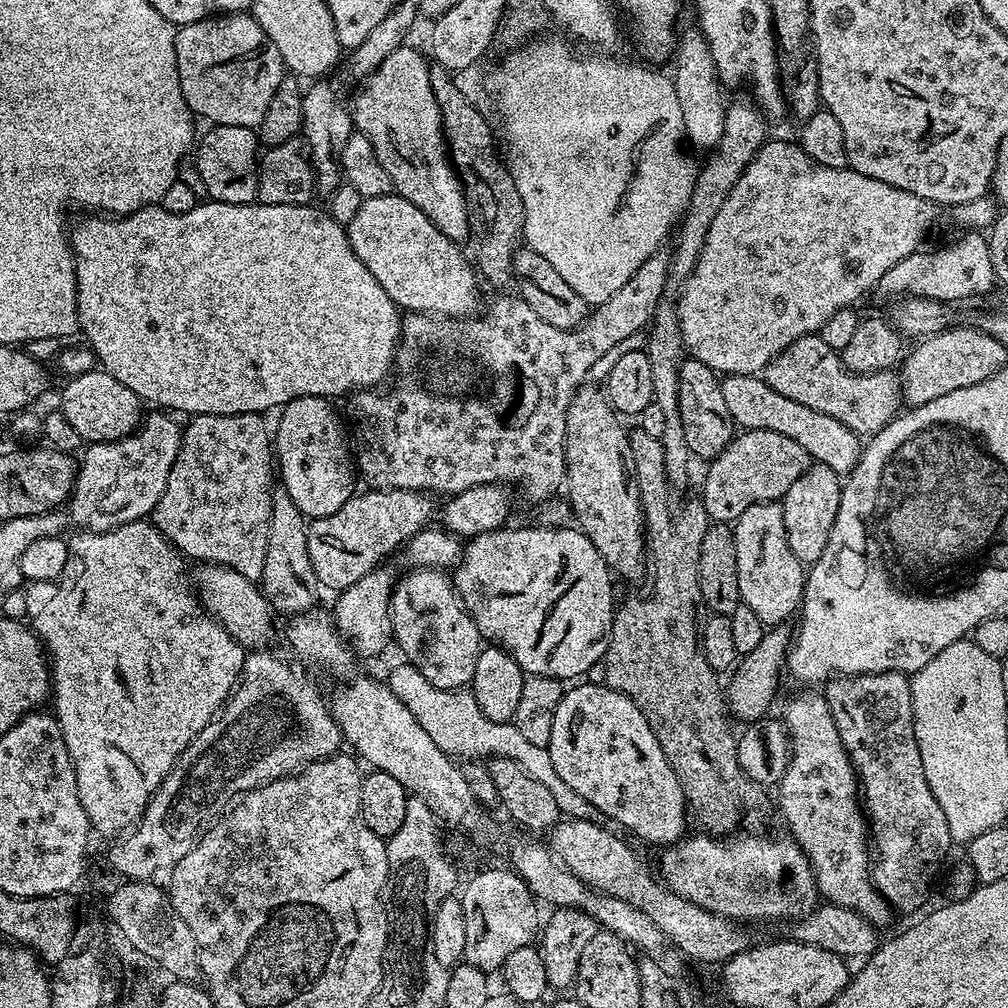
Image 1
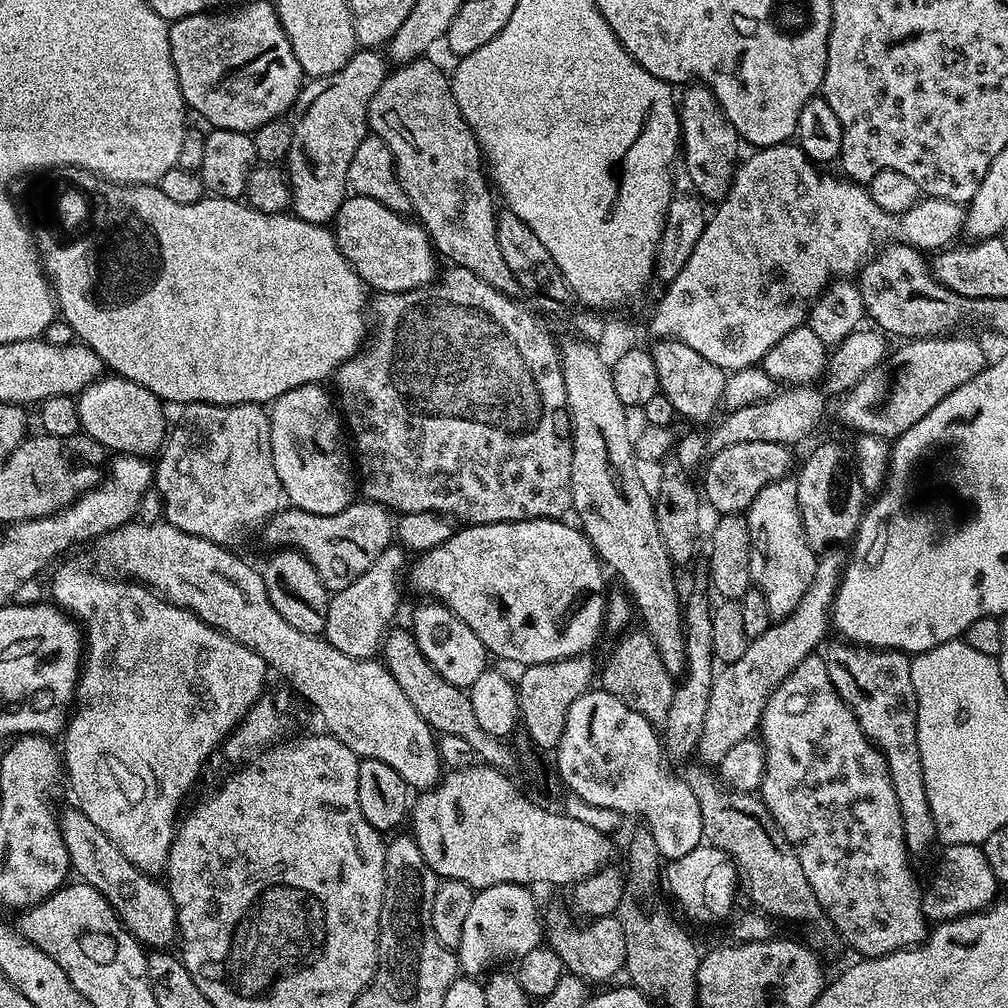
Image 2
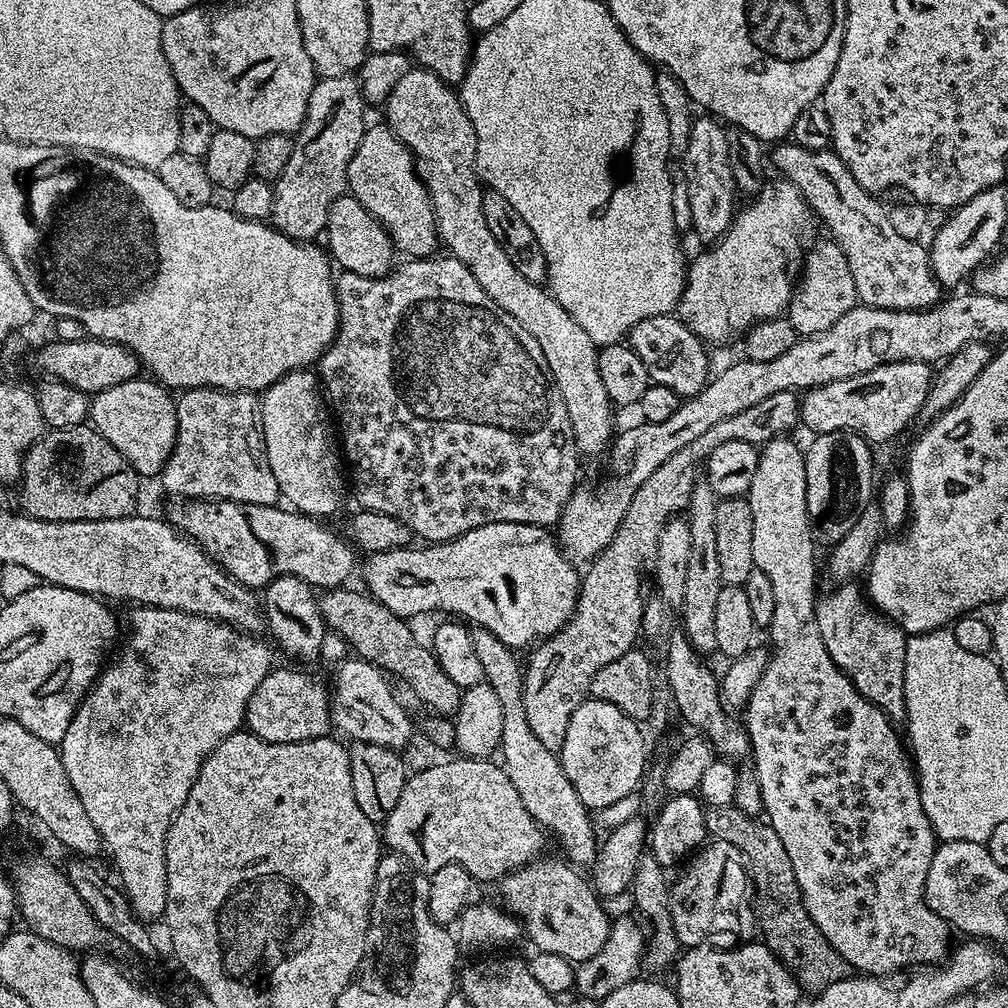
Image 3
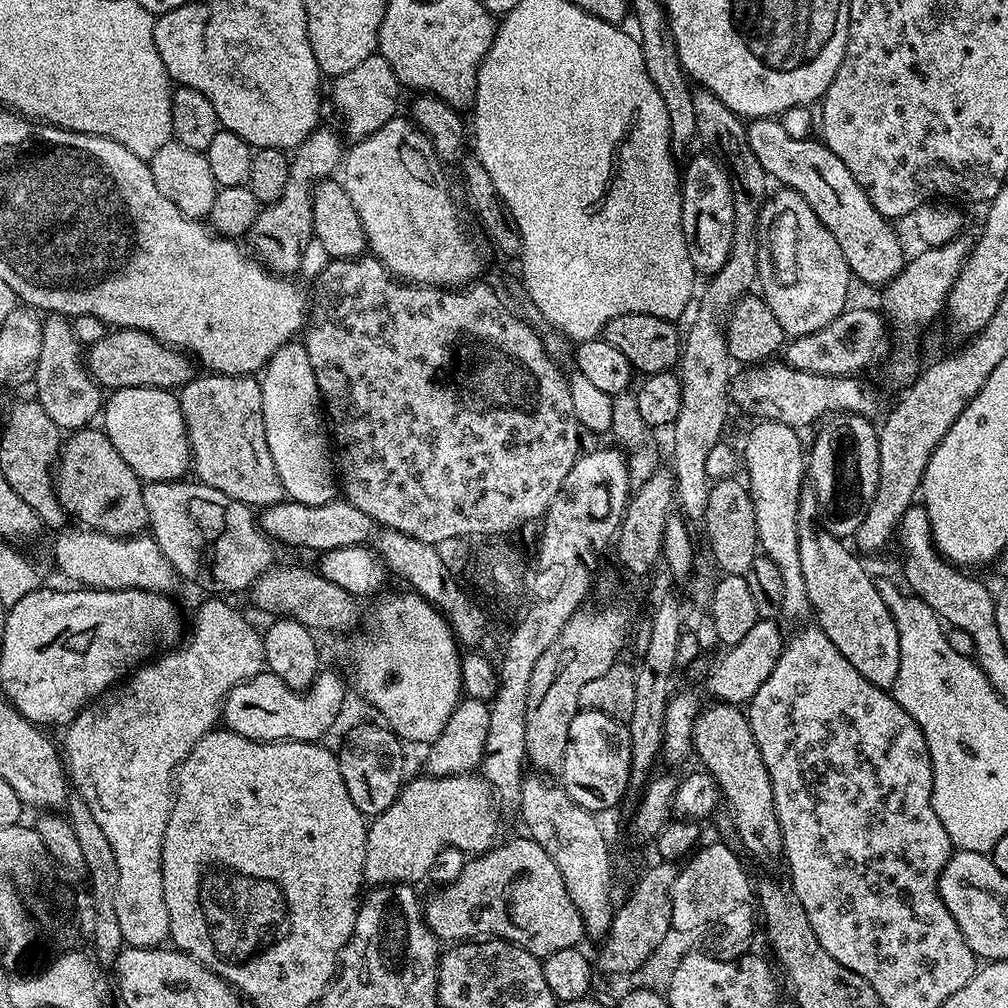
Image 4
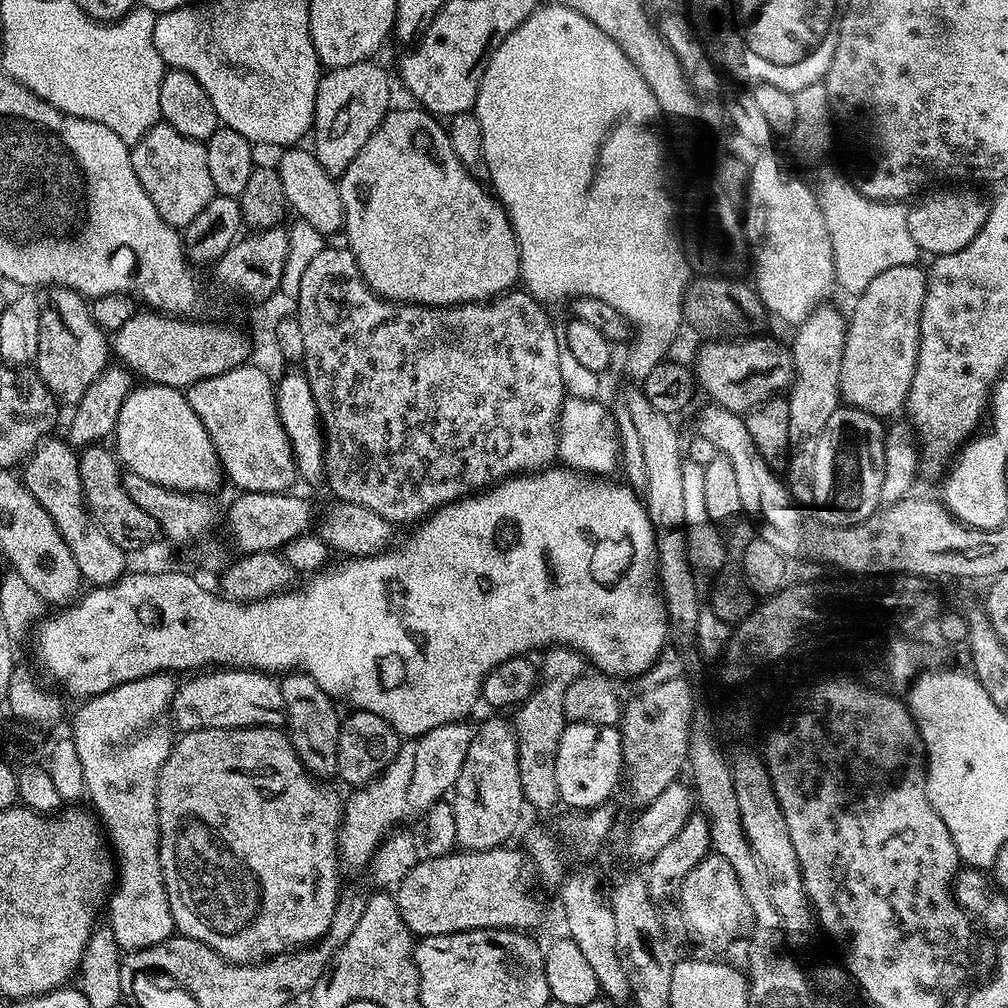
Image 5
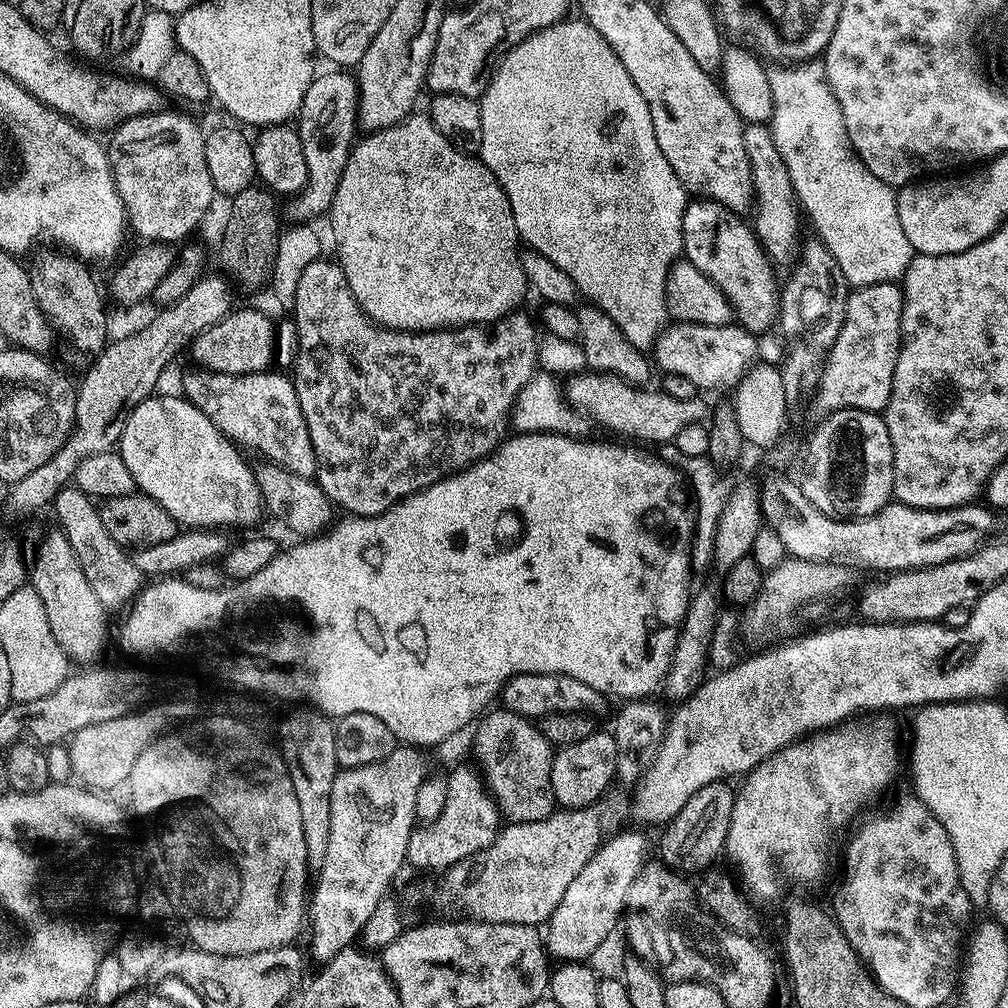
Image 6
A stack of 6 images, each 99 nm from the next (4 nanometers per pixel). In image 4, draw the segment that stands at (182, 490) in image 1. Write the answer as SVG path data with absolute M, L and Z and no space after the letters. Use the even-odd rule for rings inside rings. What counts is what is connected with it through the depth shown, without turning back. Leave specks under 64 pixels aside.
M196 374L187 384L179 389L178 399L180 401L180 413L184 419L184 431L188 434L188 446L190 449L190 468L195 479L206 486L214 486L214 490L222 490L222 494L230 494L230 498L240 500L249 506L260 508L269 504L279 504L285 499L284 487L278 478L278 470L274 470L274 458L270 458L270 446L266 446L266 426L262 418L262 390L259 379L255 375L250 376L222 376L219 374Z

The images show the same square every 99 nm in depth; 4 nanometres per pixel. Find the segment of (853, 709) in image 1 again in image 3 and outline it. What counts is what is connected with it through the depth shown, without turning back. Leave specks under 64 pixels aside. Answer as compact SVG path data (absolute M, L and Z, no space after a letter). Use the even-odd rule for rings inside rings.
M840 582L833 592L816 601L818 634L830 650L830 658L850 678L850 682L874 706L878 706L888 719L900 722L905 719L906 694L906 642L908 636L887 616L876 611L865 589L856 582Z

